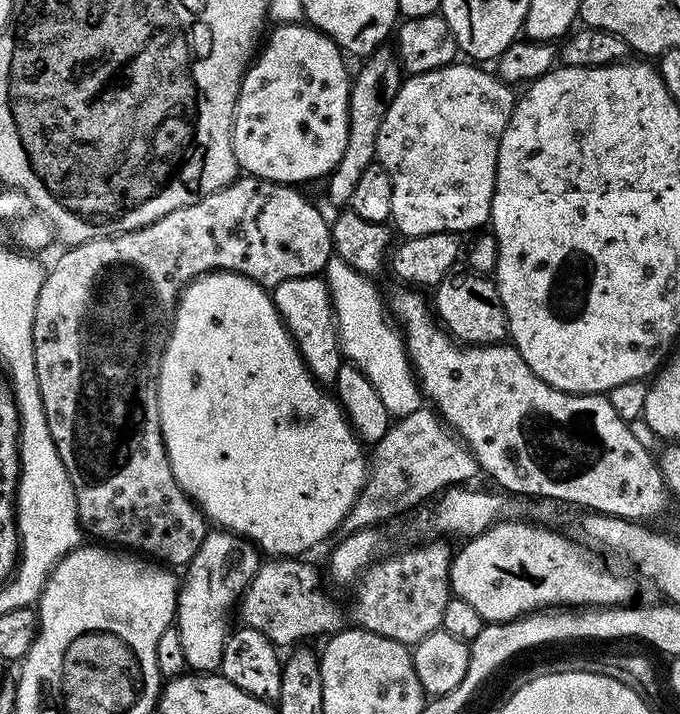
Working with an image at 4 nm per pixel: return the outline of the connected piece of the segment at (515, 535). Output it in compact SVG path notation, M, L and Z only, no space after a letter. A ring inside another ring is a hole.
M513 518L511 520L502 520L487 528L482 534L471 537L467 541L468 544L461 552L457 551L452 558L452 590L455 596L462 598L462 602L470 602L470 606L474 606L474 610L478 610L478 614L482 614L482 618L490 624L501 624L502 622L510 622L516 620L520 616L526 616L530 612L539 612L541 610L556 610L561 606L624 606L629 603L628 596L632 596L636 592L636 588L632 584L627 584L620 576L615 576L606 565L605 561L593 549L585 546L579 539L571 540L568 536L563 536L560 532L555 532L552 528L543 528L540 524L527 524L524 518Z

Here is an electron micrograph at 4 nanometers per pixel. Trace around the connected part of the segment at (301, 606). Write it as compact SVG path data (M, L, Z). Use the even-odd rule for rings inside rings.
M304 558L265 559L238 605L238 613L244 619L241 621L247 627L266 634L274 645L308 642L311 636L335 634L345 627L343 610L320 585L319 570L306 561Z

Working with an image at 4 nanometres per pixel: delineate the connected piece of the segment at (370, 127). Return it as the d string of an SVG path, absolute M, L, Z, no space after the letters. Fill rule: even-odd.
M391 47L376 48L370 56L363 57L361 64L364 65L357 72L355 69L350 90L346 150L342 150L342 158L338 166L326 180L328 200L336 210L351 205L354 198L354 185L358 183L358 178L362 178L362 170L366 170L366 166L370 166L376 160L378 130L382 130L382 118L386 118L386 110L390 110L390 102L394 102L394 94L398 94L402 83L400 58Z

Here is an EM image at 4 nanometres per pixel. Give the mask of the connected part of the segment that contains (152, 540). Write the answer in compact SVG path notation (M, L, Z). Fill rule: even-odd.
M244 174L226 187L206 194L198 202L172 210L170 214L158 218L158 222L150 222L150 226L142 226L126 234L100 236L90 242L71 245L57 258L56 265L47 269L42 290L38 290L38 306L34 306L34 366L38 374L38 390L42 390L42 406L46 410L50 438L54 438L54 446L72 479L72 485L76 491L76 516L80 520L81 529L87 535L89 532L90 535L97 536L100 539L97 541L105 545L119 546L121 549L143 554L153 561L163 562L168 566L173 566L172 564L186 566L192 561L194 554L198 554L202 542L208 537L210 524L199 506L185 494L182 486L176 481L174 470L170 466L170 458L166 454L164 439L160 436L160 404L156 401L156 385L160 375L160 354L164 351L166 329L174 315L182 286L191 284L196 277L205 276L207 272L237 272L240 276L261 284L265 290L276 288L278 282L286 282L290 278L306 278L323 273L328 260L334 254L332 230L329 221L327 219L324 221L323 214L300 192L303 191L299 187L290 184L276 184L272 180L263 180L257 176ZM82 247L90 248L90 254L94 256L92 262L100 262L100 268L96 268L96 276L92 276L92 284L88 284L88 300L84 300L84 312L80 312L80 324L76 324L76 352L80 352L80 362L78 362L74 354L74 346L70 346L70 338L68 338L70 314L58 314L58 312L54 314L54 296L60 296L60 286L70 286L70 280L74 280L74 270L82 270Z

